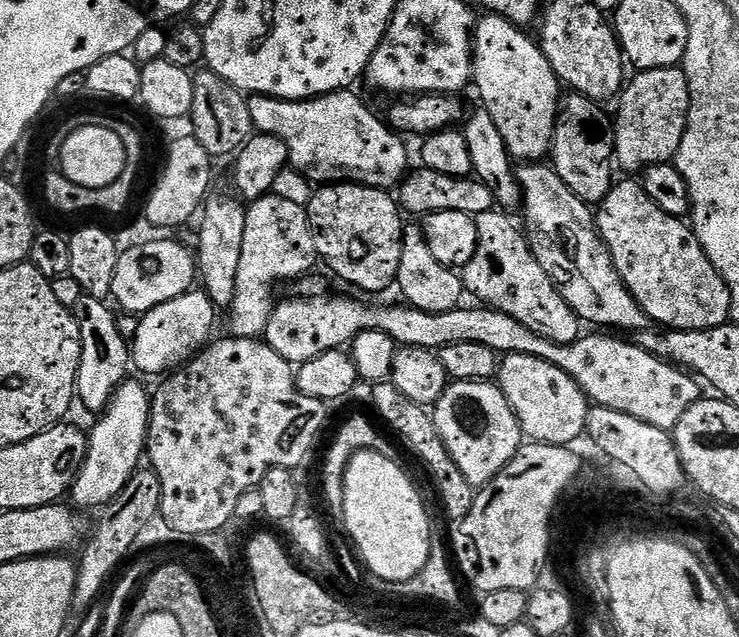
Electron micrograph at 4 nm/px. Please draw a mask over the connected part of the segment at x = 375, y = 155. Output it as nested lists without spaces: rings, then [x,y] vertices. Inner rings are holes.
[[[355,91],[331,92],[312,100],[279,100],[273,96],[248,96],[252,127],[259,135],[273,136],[286,142],[288,163],[316,186],[329,184],[365,184],[367,188],[392,190],[410,171],[405,137],[397,134],[355,96]]]

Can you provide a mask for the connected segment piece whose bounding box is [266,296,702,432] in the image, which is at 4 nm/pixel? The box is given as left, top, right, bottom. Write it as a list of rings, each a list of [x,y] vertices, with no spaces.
[[[308,296],[305,300],[281,299],[268,323],[266,342],[293,366],[310,362],[327,352],[343,349],[351,345],[355,336],[370,331],[390,334],[397,345],[405,348],[441,350],[455,343],[478,343],[504,356],[530,354],[530,358],[542,358],[542,362],[550,362],[558,366],[558,370],[570,374],[570,378],[574,378],[574,382],[595,407],[618,410],[618,414],[638,418],[638,422],[650,422],[650,426],[658,426],[658,430],[663,432],[672,432],[682,414],[686,414],[690,406],[702,399],[701,385],[695,375],[650,354],[639,343],[632,341],[631,344],[628,338],[615,340],[612,334],[584,334],[569,346],[550,342],[526,330],[526,326],[510,318],[510,314],[495,312],[487,306],[461,306],[440,315],[411,306],[403,307],[363,308],[360,304],[339,300],[336,296]]]

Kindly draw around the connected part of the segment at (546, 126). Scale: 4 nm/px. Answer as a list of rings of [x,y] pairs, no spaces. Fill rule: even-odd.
[[[495,14],[485,15],[474,29],[474,88],[480,91],[479,103],[490,114],[490,118],[494,118],[494,126],[498,126],[498,131],[502,133],[502,142],[506,142],[510,155],[520,162],[540,162],[551,153],[552,142],[556,139],[556,125],[558,123],[558,117],[562,112],[562,95],[560,96],[562,85],[554,74],[554,70],[550,66],[546,54],[540,49],[539,43],[533,37],[531,40],[528,35],[529,33],[527,31],[517,28],[516,25],[511,24],[506,18]]]

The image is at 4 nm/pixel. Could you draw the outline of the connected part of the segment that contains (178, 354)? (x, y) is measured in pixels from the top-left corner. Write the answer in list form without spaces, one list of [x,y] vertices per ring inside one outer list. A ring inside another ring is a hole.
[[[202,290],[182,294],[166,303],[162,303],[139,321],[139,328],[130,344],[130,360],[144,374],[168,374],[191,360],[213,337],[212,330],[217,309]]]

